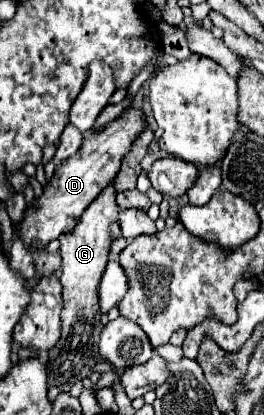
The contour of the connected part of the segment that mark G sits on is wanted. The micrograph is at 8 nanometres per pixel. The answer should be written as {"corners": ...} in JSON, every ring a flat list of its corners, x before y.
{"corners":[[107,186,83,212,79,224,73,232,59,238,61,242,61,284,63,284,63,310,61,310,61,338,55,348,49,350,47,360,47,376,49,386,57,386,59,390,69,390,75,382,89,376,95,368,99,352,97,352,97,336,101,334,103,324,99,322,101,314,97,312,97,280,101,280,101,272,105,270,105,262,109,258,109,226,117,222,119,206,115,202,113,186]]}

